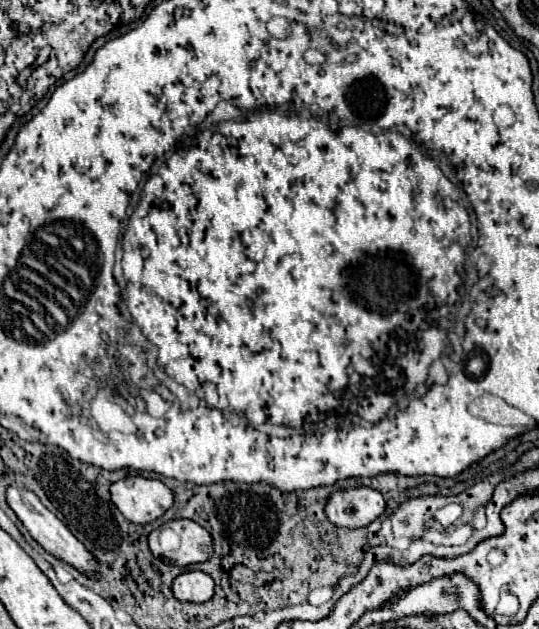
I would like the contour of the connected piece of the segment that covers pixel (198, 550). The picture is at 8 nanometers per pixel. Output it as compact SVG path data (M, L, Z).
M171 520L163 528L171 528L181 538L181 548L175 552L167 552L161 548L159 530L149 534L149 548L151 552L171 564L189 566L197 562L207 562L213 556L213 538L211 534L193 520Z

